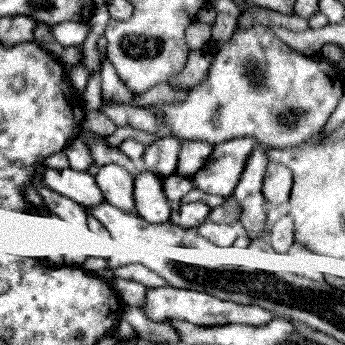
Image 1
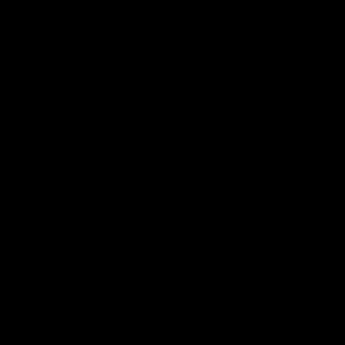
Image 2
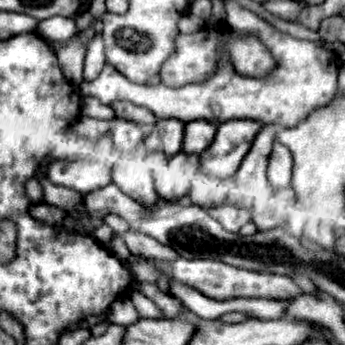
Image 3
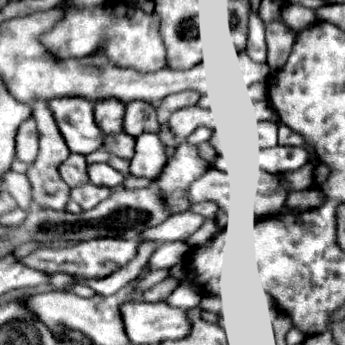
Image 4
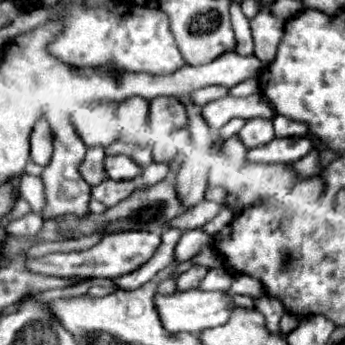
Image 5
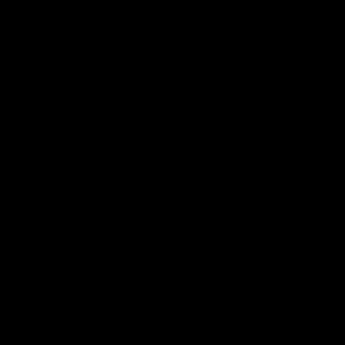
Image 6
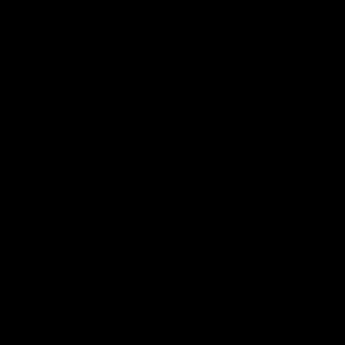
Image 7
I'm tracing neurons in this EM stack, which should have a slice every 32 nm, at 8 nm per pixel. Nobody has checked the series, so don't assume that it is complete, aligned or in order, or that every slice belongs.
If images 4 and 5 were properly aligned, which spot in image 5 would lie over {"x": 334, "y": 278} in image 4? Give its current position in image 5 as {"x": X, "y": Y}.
{"x": 322, "y": 259}

